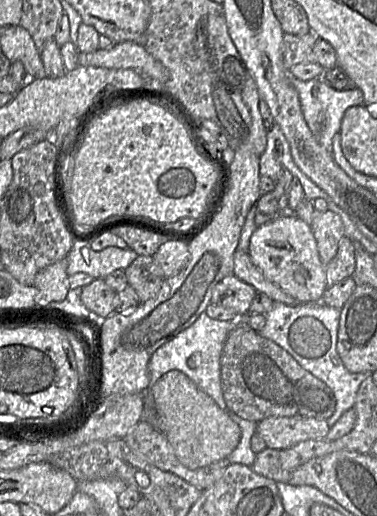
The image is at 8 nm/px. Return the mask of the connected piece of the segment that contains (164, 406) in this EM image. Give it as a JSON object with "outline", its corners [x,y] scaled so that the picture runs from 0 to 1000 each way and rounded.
{"outline":[[[472,717],[443,721],[382,760],[374,814],[432,839],[475,895],[507,911],[605,891],[639,851],[639,831],[610,804]]]}

